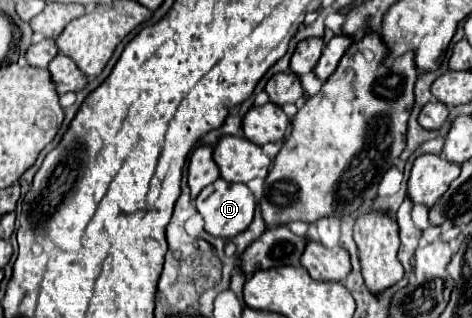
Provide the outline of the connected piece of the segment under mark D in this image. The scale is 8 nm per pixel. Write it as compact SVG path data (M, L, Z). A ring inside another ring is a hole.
M223 178L205 186L199 192L199 196L195 198L195 206L205 220L205 230L211 236L219 236L219 238L233 238L233 236L241 234L243 230L247 230L247 226L251 224L253 214L255 214L253 192L245 184L227 184Z

